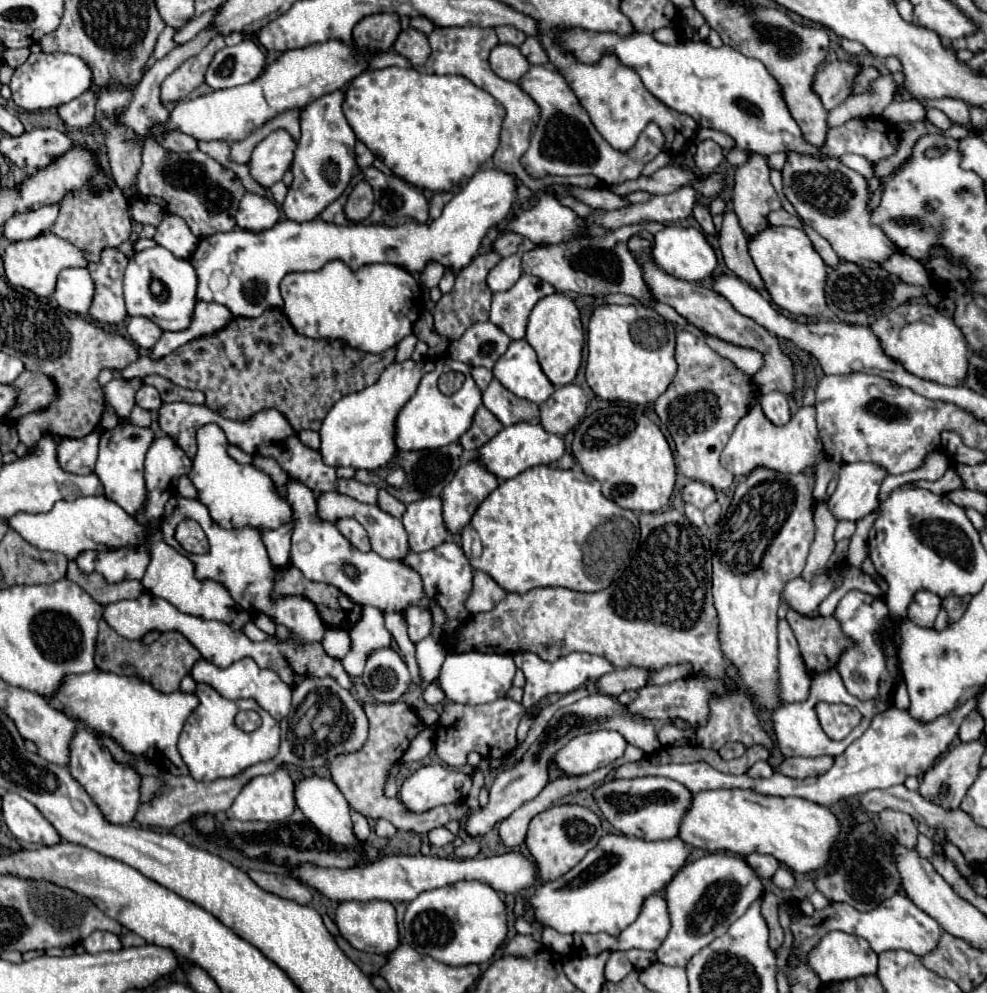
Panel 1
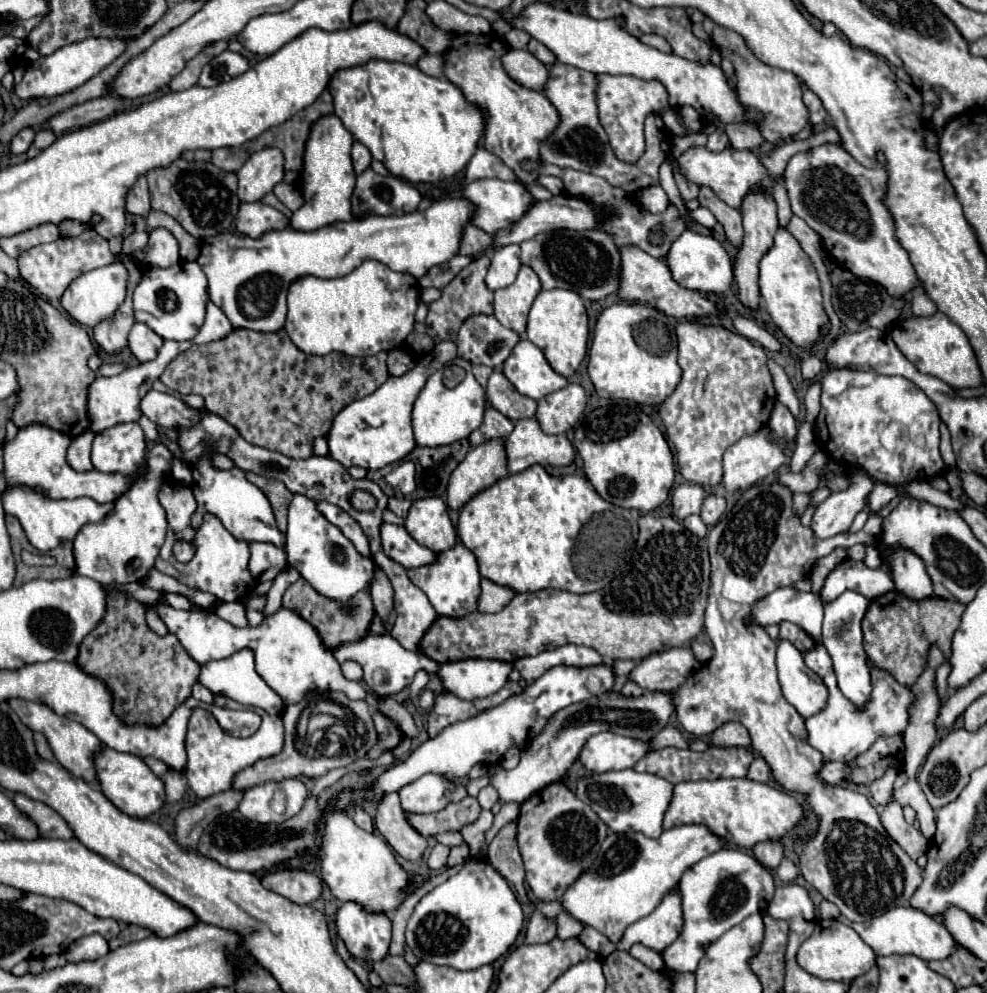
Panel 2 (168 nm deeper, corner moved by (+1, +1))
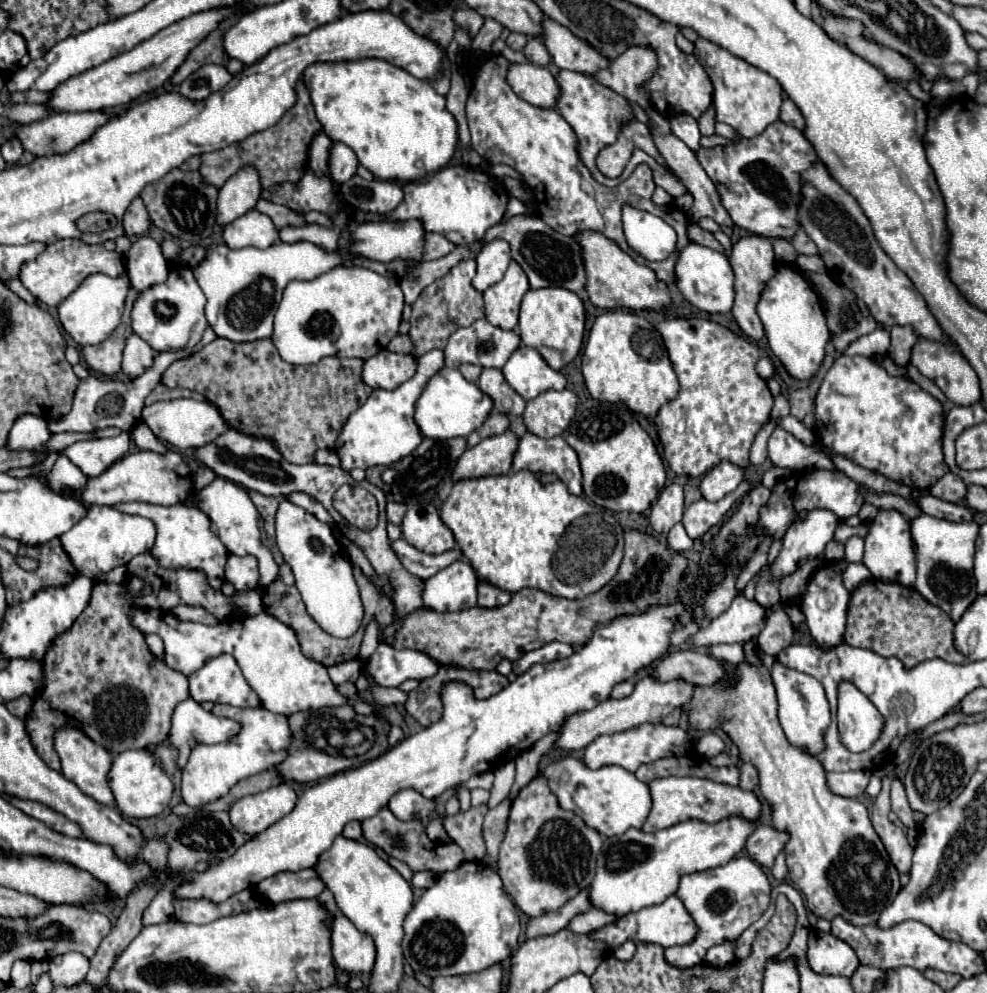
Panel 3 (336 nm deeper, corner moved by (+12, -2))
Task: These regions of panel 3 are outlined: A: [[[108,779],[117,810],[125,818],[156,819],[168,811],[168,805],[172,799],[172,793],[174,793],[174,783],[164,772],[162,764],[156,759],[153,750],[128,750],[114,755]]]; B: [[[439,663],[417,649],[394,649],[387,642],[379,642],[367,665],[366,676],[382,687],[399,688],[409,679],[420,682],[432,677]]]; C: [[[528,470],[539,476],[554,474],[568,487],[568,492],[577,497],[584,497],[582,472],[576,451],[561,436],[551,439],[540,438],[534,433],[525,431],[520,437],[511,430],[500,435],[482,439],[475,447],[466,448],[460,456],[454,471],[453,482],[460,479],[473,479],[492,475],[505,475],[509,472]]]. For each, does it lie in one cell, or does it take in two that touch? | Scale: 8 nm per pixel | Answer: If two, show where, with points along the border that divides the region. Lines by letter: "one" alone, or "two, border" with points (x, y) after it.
A: one
B: one
C: two, border (519, 437), (510, 466), (511, 471)

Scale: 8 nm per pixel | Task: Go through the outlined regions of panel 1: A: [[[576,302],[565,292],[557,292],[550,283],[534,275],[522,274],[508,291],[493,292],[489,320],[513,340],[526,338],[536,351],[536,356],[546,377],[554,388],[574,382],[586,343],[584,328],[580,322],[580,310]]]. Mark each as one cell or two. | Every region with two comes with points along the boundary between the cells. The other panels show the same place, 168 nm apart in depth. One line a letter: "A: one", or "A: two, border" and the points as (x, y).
A: two, border (557, 292), (546, 294), (534, 305), (526, 322), (525, 337)

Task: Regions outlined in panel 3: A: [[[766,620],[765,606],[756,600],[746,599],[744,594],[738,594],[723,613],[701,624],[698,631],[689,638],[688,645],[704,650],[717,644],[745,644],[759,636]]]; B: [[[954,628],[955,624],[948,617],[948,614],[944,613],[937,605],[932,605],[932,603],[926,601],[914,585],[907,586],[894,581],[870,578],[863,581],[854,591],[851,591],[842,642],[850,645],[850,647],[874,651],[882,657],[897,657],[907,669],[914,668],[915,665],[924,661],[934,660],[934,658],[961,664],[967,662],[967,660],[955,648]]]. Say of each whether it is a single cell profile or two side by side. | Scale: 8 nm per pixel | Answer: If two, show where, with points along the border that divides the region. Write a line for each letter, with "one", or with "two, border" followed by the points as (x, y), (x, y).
A: one
B: one

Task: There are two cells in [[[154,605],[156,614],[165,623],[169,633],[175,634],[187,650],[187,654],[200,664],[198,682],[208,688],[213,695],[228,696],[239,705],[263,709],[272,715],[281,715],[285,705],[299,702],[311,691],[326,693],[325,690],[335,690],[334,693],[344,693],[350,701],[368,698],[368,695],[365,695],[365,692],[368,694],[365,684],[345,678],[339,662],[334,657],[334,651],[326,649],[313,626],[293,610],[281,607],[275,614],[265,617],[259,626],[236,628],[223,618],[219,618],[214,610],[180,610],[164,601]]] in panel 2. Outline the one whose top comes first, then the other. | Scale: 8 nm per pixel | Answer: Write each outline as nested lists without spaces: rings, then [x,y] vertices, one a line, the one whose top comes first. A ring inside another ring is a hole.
[[[164,601],[154,605],[156,614],[165,623],[169,633],[179,638],[187,654],[197,664],[229,658],[244,648],[252,650],[257,673],[283,698],[286,705],[299,702],[311,691],[326,693],[325,690],[335,690],[334,693],[344,693],[350,701],[368,698],[365,684],[345,678],[334,651],[326,649],[313,626],[293,610],[281,607],[275,614],[265,617],[259,626],[236,628],[219,618],[214,610],[180,610]]]
[[[249,648],[239,650],[229,658],[212,660],[200,665],[198,682],[208,688],[213,695],[228,696],[247,708],[263,709],[264,712],[272,715],[281,715],[285,709],[283,698],[257,673],[255,656]]]

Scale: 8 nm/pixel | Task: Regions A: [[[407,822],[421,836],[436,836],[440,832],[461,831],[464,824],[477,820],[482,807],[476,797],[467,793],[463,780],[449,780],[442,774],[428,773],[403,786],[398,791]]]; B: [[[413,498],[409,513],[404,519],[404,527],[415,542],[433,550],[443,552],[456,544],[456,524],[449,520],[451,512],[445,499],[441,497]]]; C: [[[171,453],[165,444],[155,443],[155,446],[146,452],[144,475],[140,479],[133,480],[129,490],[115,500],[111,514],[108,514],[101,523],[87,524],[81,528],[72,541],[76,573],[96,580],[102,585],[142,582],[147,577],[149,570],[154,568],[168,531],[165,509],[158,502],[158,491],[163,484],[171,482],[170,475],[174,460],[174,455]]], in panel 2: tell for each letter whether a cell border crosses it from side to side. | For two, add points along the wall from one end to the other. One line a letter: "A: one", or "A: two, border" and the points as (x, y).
A: two, border (468, 795), (458, 801), (449, 803), (437, 811), (430, 813), (406, 813)
B: one
C: one

